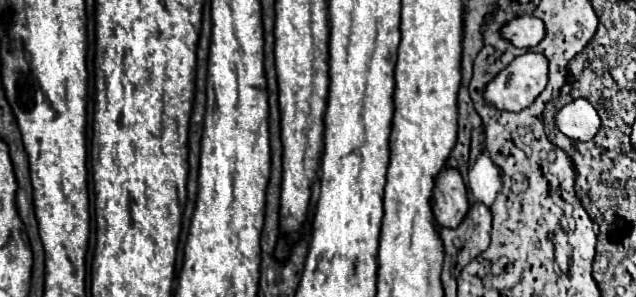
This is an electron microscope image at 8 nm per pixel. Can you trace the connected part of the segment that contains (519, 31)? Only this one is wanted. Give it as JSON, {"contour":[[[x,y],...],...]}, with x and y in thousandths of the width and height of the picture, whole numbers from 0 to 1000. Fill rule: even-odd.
{"contour":[[[813,54],[791,81],[788,121],[813,162],[838,162],[847,148],[847,135],[854,135],[857,94],[854,74],[841,54]]]}

